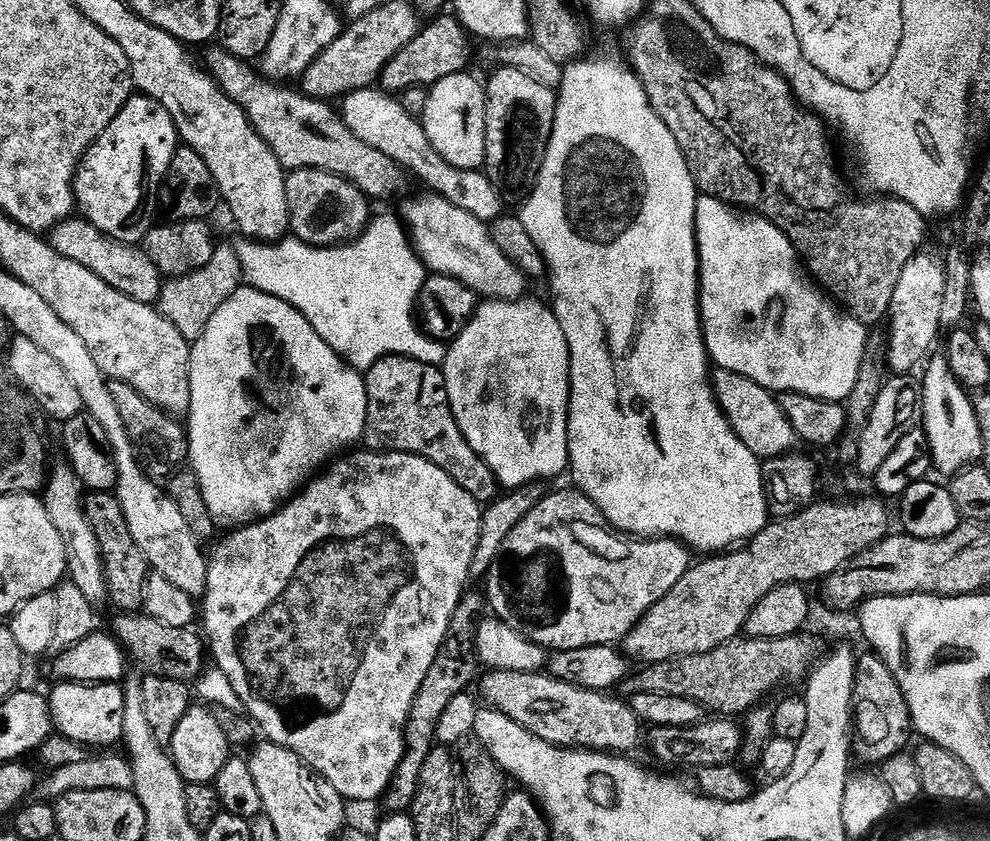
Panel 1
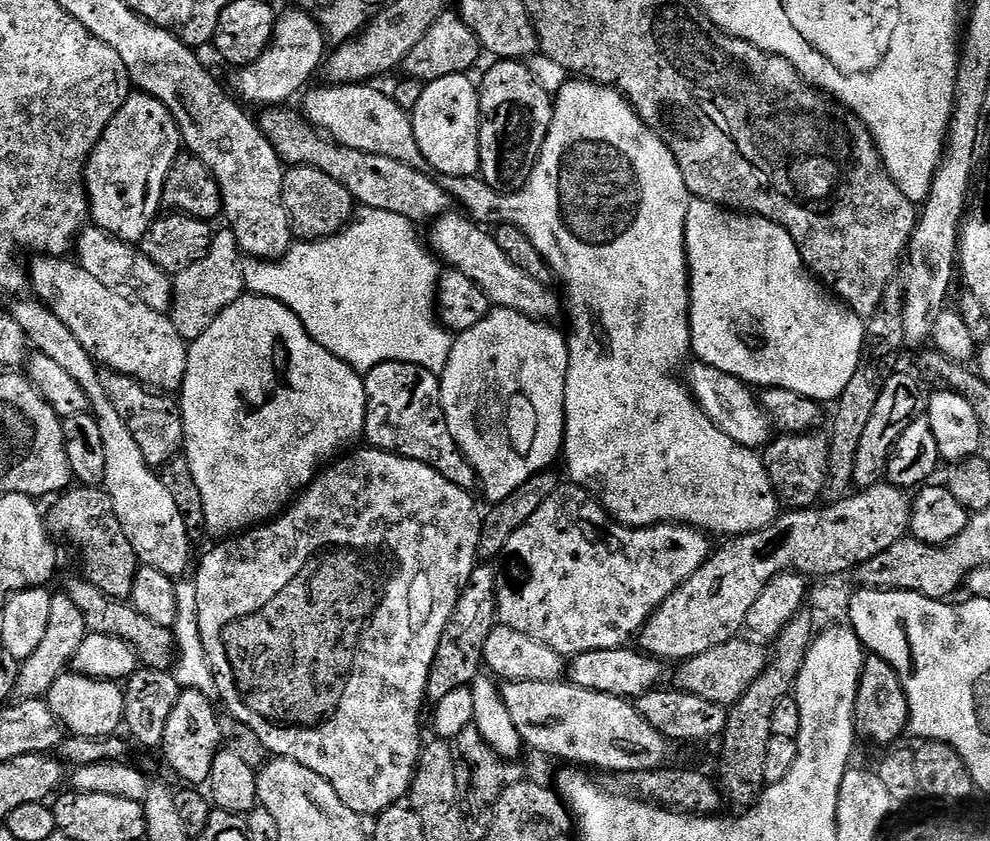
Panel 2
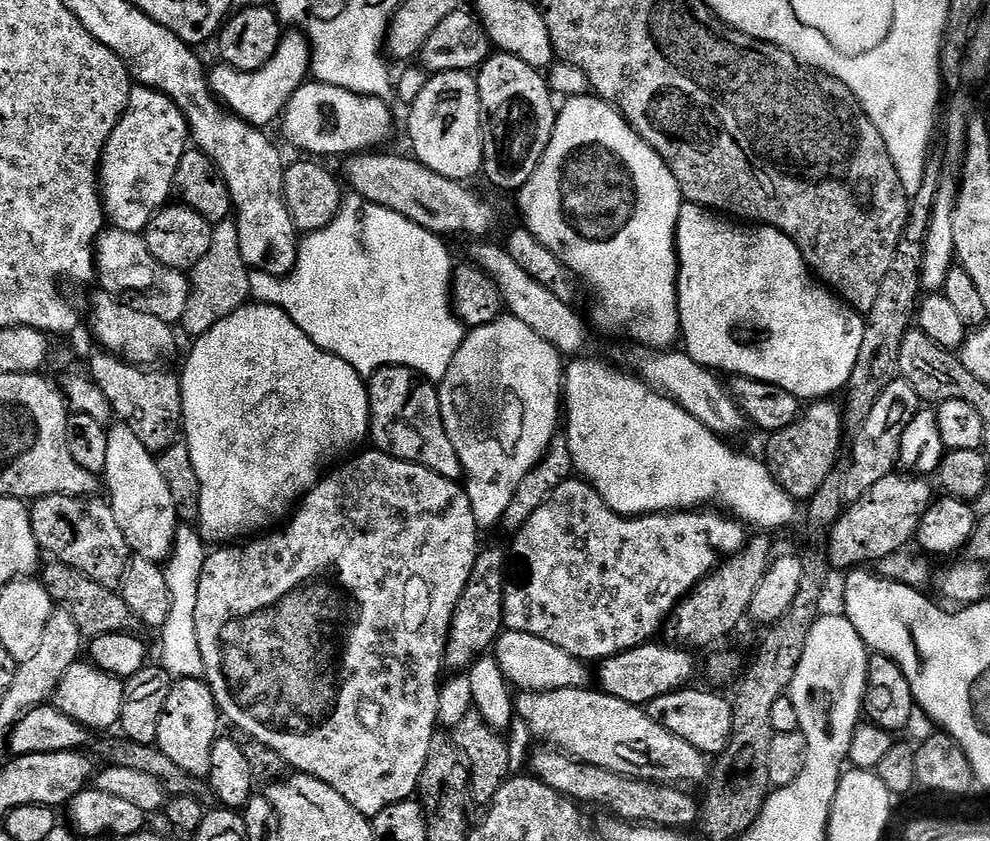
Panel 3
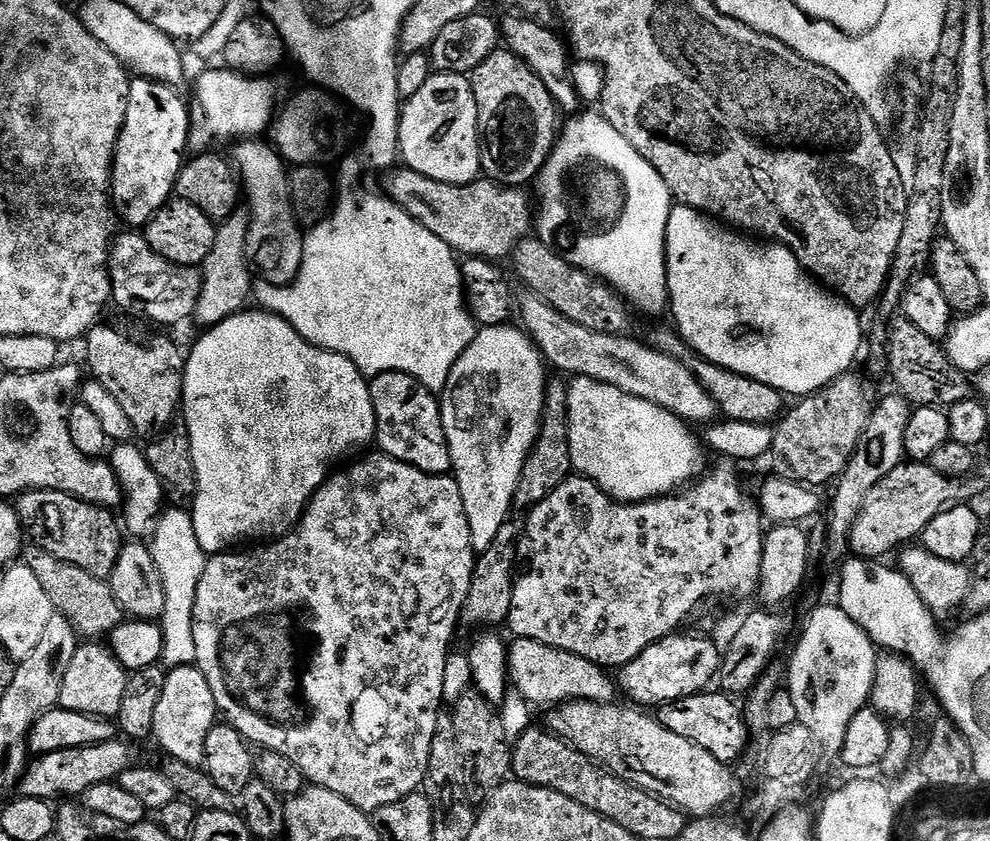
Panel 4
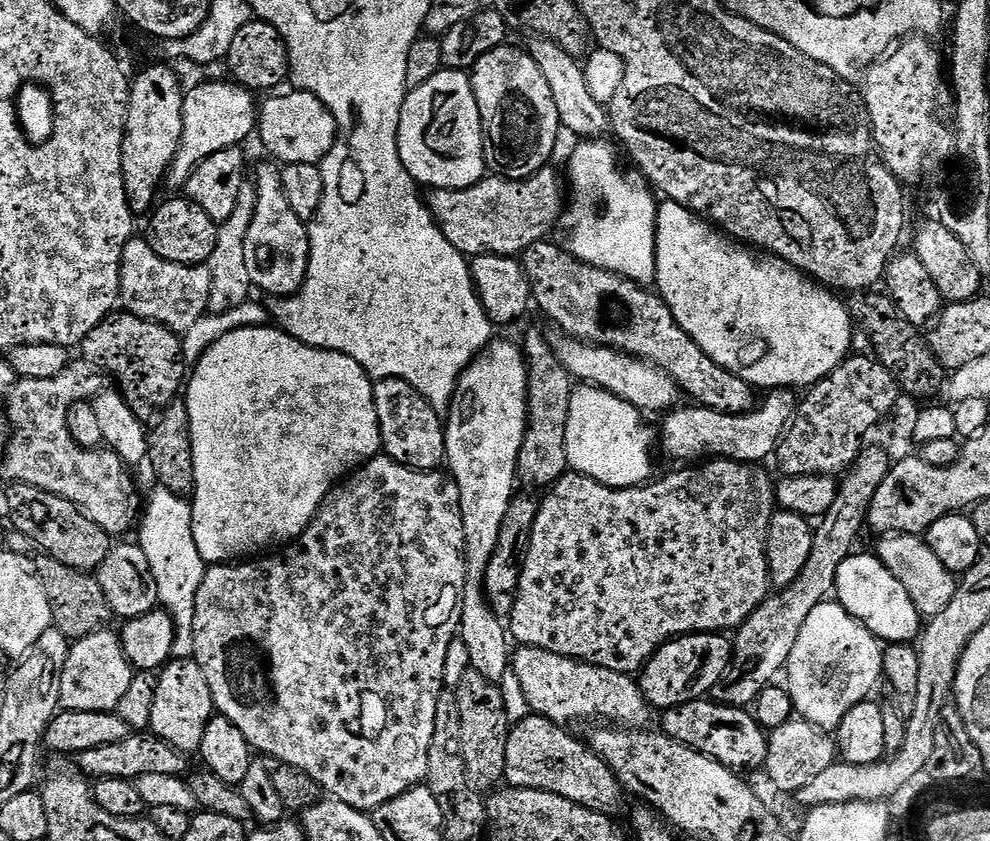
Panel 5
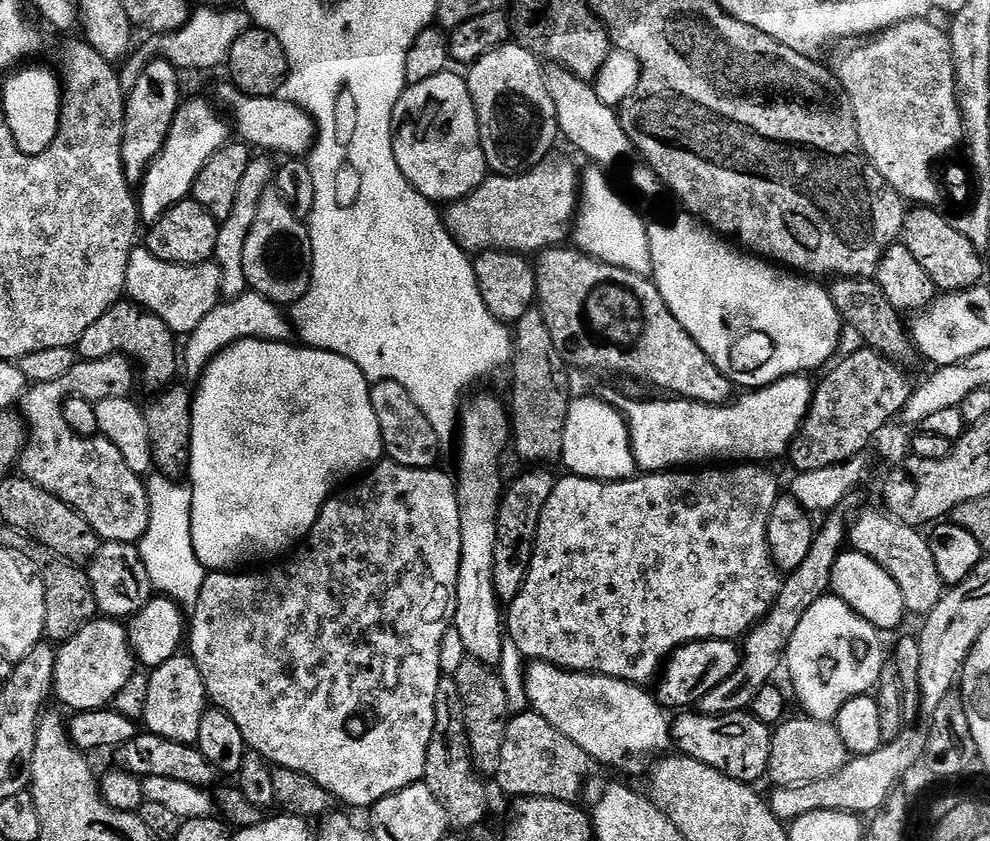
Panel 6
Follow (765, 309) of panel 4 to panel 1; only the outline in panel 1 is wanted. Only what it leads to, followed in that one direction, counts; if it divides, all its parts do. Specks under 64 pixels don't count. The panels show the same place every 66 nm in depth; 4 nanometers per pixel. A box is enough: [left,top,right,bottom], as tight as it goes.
[696,194,869,401]

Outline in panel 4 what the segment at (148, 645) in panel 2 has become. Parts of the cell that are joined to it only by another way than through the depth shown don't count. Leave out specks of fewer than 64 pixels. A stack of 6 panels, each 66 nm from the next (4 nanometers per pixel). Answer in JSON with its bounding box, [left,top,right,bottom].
[22,546,126,638]

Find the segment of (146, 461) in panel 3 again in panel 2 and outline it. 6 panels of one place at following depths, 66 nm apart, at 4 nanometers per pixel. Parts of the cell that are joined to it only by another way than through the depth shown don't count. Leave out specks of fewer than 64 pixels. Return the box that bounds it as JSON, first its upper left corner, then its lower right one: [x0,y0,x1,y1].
[10,298,192,578]

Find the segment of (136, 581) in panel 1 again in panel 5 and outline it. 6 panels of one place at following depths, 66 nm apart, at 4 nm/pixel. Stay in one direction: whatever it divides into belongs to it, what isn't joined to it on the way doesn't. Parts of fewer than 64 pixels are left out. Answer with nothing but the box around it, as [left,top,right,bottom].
[7,484,114,574]

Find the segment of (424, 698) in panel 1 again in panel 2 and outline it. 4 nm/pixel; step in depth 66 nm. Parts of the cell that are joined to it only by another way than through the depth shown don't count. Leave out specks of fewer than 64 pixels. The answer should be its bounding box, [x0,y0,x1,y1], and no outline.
[428,562,498,706]

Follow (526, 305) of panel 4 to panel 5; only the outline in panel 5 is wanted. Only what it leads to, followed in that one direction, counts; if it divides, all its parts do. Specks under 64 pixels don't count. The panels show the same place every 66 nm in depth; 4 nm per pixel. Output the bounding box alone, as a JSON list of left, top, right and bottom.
[551,334,682,414]

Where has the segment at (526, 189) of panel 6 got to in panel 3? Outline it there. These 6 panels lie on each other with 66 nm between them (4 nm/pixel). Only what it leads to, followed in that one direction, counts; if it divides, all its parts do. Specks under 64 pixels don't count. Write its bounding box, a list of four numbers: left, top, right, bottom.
[342,154,500,238]

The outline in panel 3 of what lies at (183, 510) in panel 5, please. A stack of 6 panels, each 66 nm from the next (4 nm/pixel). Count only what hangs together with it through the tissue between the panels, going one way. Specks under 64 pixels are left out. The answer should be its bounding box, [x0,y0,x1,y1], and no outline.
[159,526,208,681]

